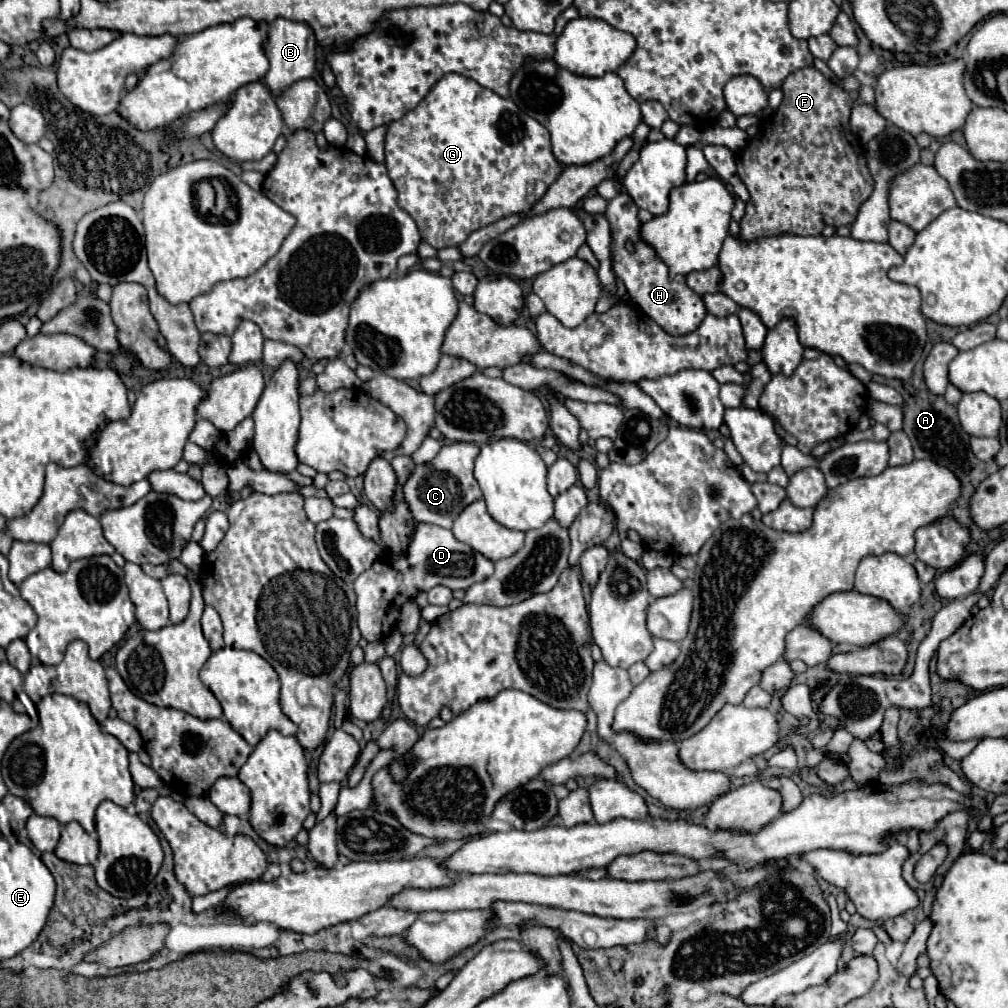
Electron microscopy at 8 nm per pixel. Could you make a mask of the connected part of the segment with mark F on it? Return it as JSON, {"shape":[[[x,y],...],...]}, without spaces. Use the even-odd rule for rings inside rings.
{"shape":[[[805,67],[791,73],[783,89],[781,111],[773,111],[769,117],[761,119],[759,131],[749,139],[747,147],[737,155],[737,175],[749,191],[749,201],[745,203],[745,215],[739,221],[741,241],[755,241],[759,237],[777,235],[821,235],[823,227],[833,225],[853,225],[859,207],[873,193],[875,181],[867,169],[865,149],[849,129],[851,115],[851,95],[833,81],[825,79],[815,67]]]}

